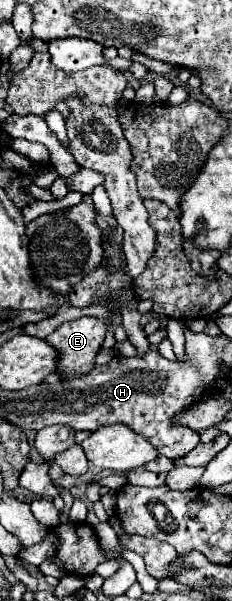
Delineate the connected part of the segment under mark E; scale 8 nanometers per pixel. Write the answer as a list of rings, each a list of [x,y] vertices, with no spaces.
[[[81,317],[77,321],[65,321],[51,335],[45,337],[59,353],[57,373],[63,379],[73,375],[85,375],[93,369],[95,357],[101,351],[105,339],[105,323],[97,317]]]

